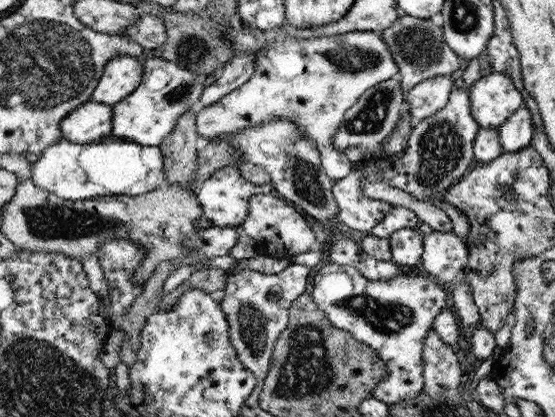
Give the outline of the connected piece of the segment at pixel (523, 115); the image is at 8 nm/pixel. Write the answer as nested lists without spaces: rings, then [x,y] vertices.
[[[522,105],[498,128],[502,150],[516,152],[528,147],[532,140],[533,129],[530,109]]]

